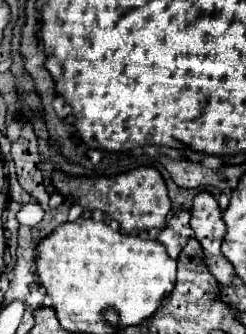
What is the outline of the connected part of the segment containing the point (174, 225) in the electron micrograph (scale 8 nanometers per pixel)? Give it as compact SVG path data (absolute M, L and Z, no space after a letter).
M178 210L168 218L168 224L158 232L156 240L160 240L166 246L168 256L178 258L180 250L184 248L186 240L192 236L190 228L190 212L188 210Z

